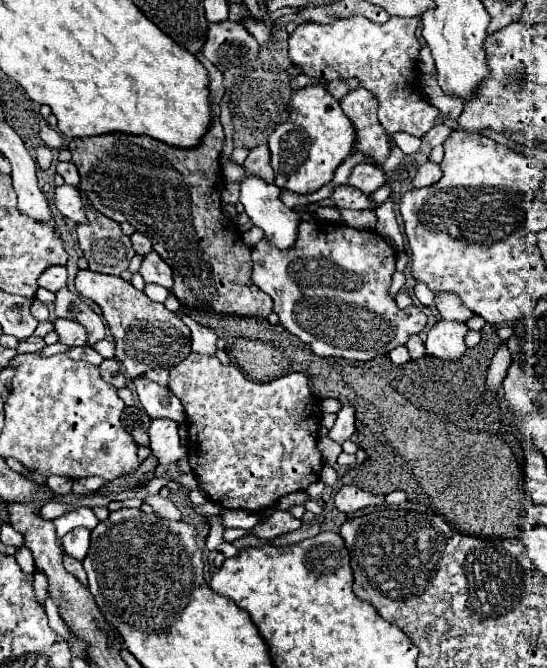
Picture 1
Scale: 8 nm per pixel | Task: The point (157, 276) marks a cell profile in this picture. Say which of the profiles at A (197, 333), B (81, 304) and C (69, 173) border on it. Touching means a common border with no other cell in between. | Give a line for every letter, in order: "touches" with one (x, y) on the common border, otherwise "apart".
A: apart
B: apart
C: apart

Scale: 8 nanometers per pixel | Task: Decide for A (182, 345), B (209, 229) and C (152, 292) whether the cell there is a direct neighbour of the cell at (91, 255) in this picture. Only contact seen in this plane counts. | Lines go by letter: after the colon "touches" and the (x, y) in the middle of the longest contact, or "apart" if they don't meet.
A: touches (102, 272)
B: touches (99, 211)
C: apart

